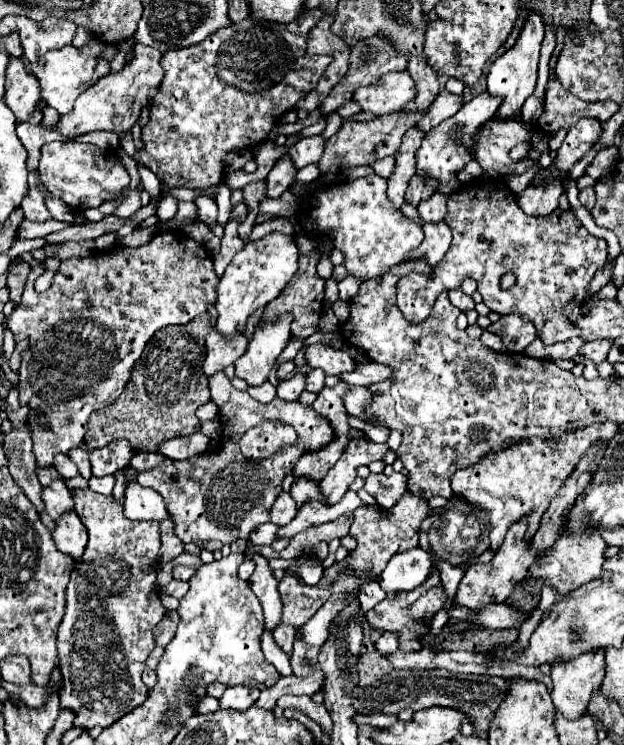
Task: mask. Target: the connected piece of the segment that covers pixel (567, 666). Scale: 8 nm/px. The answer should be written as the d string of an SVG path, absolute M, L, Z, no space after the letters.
M595 651L595 653L583 653L581 657L575 657L573 661L553 665L551 667L551 679L553 679L553 705L555 709L569 721L581 719L587 713L587 705L591 697L599 691L599 685L605 677L605 651Z

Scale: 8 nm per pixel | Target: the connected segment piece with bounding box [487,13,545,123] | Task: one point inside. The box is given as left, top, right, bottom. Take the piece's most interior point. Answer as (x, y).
(513, 76)

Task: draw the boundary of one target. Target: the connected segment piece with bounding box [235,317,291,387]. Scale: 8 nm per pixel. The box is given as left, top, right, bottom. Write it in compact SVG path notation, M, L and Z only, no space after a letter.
M281 317L277 325L257 325L247 351L235 363L235 375L251 387L263 385L289 339L289 317Z

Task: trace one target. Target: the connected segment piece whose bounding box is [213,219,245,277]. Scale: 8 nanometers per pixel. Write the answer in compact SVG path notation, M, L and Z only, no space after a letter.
M231 219L231 221L225 225L225 235L223 235L223 239L221 239L221 251L219 251L219 255L213 259L215 273L217 273L219 277L223 275L225 267L229 265L229 261L233 259L233 255L245 247L245 241L239 239L237 229L239 229L239 221L237 221L237 219Z

